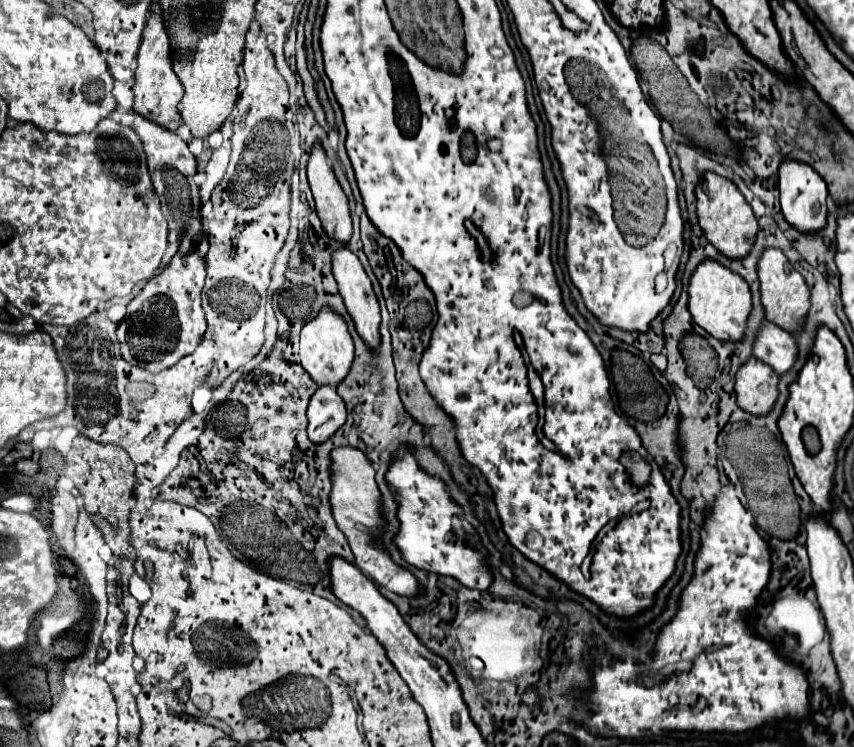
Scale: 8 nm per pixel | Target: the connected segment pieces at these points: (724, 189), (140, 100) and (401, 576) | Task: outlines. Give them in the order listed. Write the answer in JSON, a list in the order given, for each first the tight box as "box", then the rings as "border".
[{"box":[695,173,757,259],"border":[[[705,173],[695,187],[695,197],[697,197],[697,219],[707,241],[713,243],[723,255],[731,259],[745,257],[755,241],[757,219],[749,203],[743,199],[743,193],[729,179],[719,177],[715,173]]]},{"box":[133,3,183,131],"border":[[[159,3],[151,5],[151,15],[147,19],[147,25],[143,29],[143,41],[139,47],[139,65],[135,69],[135,85],[133,85],[133,93],[135,93],[135,103],[133,109],[151,119],[153,123],[175,131],[182,124],[181,115],[179,115],[179,101],[183,97],[183,85],[177,79],[173,67],[171,67],[171,51],[169,51],[169,39],[165,33],[165,25],[163,25],[163,13]]]},{"box":[329,447,419,597],"border":[[[335,447],[331,451],[331,485],[333,485],[329,495],[331,513],[339,531],[343,531],[355,555],[355,565],[375,583],[381,583],[385,589],[393,593],[407,595],[407,597],[417,595],[419,589],[415,589],[417,587],[415,577],[407,569],[401,569],[399,565],[395,565],[379,543],[383,519],[379,517],[381,503],[379,503],[379,489],[375,483],[375,469],[371,461],[359,449]]]}]

